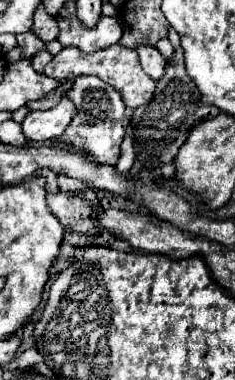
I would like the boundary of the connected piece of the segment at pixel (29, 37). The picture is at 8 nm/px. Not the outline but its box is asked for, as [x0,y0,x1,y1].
[17,31,45,59]

